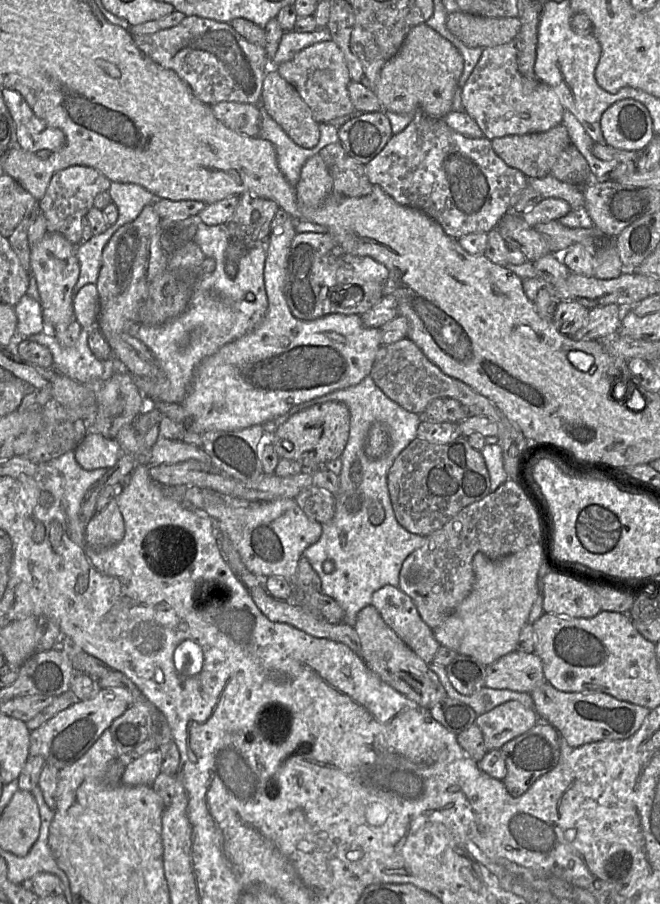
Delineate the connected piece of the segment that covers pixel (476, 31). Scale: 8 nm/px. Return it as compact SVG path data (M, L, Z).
M455 11L448 13L446 26L466 46L489 48L512 43L521 23L518 17L491 18Z

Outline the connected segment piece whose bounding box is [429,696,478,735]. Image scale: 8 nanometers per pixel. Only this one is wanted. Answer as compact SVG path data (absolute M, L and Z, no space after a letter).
M447 696L429 709L433 718L456 735L476 723L478 715L467 704Z

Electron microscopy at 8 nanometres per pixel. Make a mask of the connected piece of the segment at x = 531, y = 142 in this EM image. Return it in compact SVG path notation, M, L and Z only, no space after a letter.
M561 123L548 131L509 135L491 140L495 153L505 163L528 178L542 178L551 173L560 153L571 143Z

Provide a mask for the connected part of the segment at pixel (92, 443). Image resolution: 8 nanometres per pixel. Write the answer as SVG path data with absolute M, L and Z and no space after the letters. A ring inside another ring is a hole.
M88 432L73 452L76 461L86 470L108 469L123 455L118 443L96 432Z

